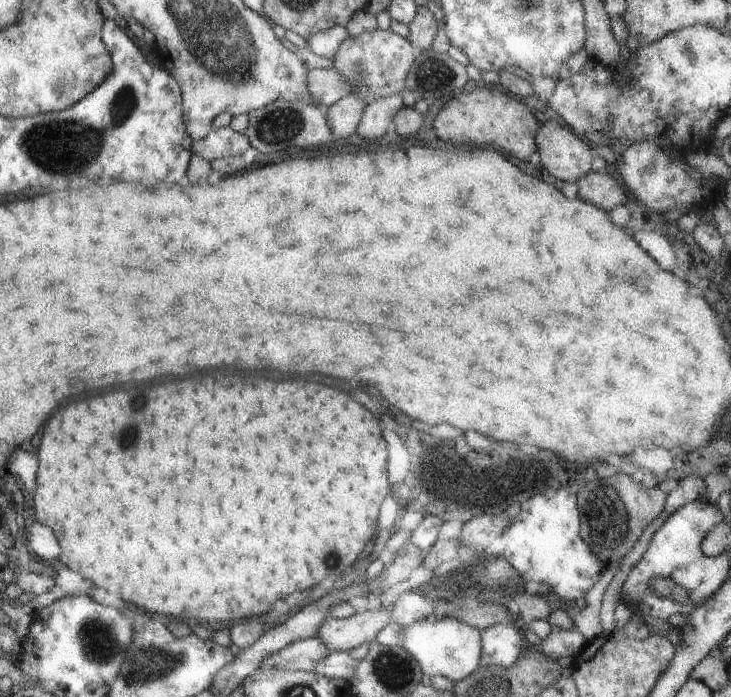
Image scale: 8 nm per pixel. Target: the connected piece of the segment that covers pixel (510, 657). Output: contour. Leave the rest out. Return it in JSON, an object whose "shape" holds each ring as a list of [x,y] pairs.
{"shape":[[[510,622],[495,623],[480,630],[481,656],[477,670],[481,668],[509,668],[526,646],[524,638],[517,632],[517,628]]]}

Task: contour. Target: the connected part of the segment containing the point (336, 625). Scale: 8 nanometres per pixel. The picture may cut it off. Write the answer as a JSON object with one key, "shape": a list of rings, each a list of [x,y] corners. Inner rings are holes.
{"shape":[[[373,604],[369,610],[359,614],[353,614],[347,618],[325,618],[315,638],[325,644],[325,648],[333,651],[348,652],[351,648],[363,643],[372,643],[373,638],[389,623],[389,608],[381,608],[379,604]]]}

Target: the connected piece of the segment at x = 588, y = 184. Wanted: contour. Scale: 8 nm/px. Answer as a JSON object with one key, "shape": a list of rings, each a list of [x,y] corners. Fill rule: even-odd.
{"shape":[[[602,170],[589,171],[576,180],[577,198],[609,211],[619,204],[630,201],[624,186],[619,186],[609,174]]]}

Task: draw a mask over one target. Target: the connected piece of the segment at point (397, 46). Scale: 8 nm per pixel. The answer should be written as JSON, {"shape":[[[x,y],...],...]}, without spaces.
{"shape":[[[372,28],[345,38],[329,60],[332,61],[332,69],[337,70],[347,80],[351,88],[349,95],[363,98],[368,105],[373,100],[401,94],[404,90],[403,82],[407,78],[409,66],[415,55],[413,46],[405,37],[393,33],[389,28],[385,30]]]}

